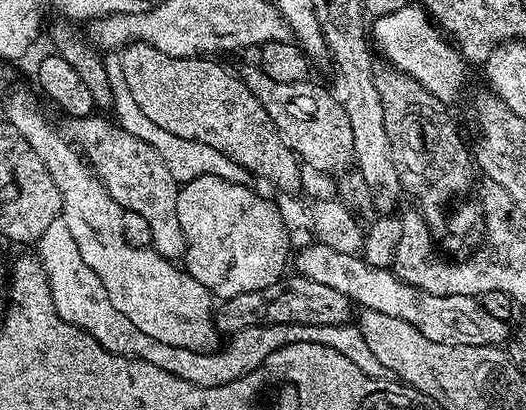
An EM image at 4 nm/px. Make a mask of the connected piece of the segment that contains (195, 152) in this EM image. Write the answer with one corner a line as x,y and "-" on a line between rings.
111,52
104,57
105,72
109,76
109,86
113,92
113,118
120,126
125,128
125,132
133,132
141,140
145,140
155,149
157,156
165,160
165,168
169,168
169,173
173,175
173,180
180,184
189,180
197,180
197,176
221,176
232,180
239,180
244,177
244,170
236,162
229,160
217,148
209,148
209,144
201,144
197,140
181,140
173,136
173,132
165,132
145,112
141,112
141,107
137,105
137,100
129,93
129,84
125,84
125,72
123,71
123,55
119,52

